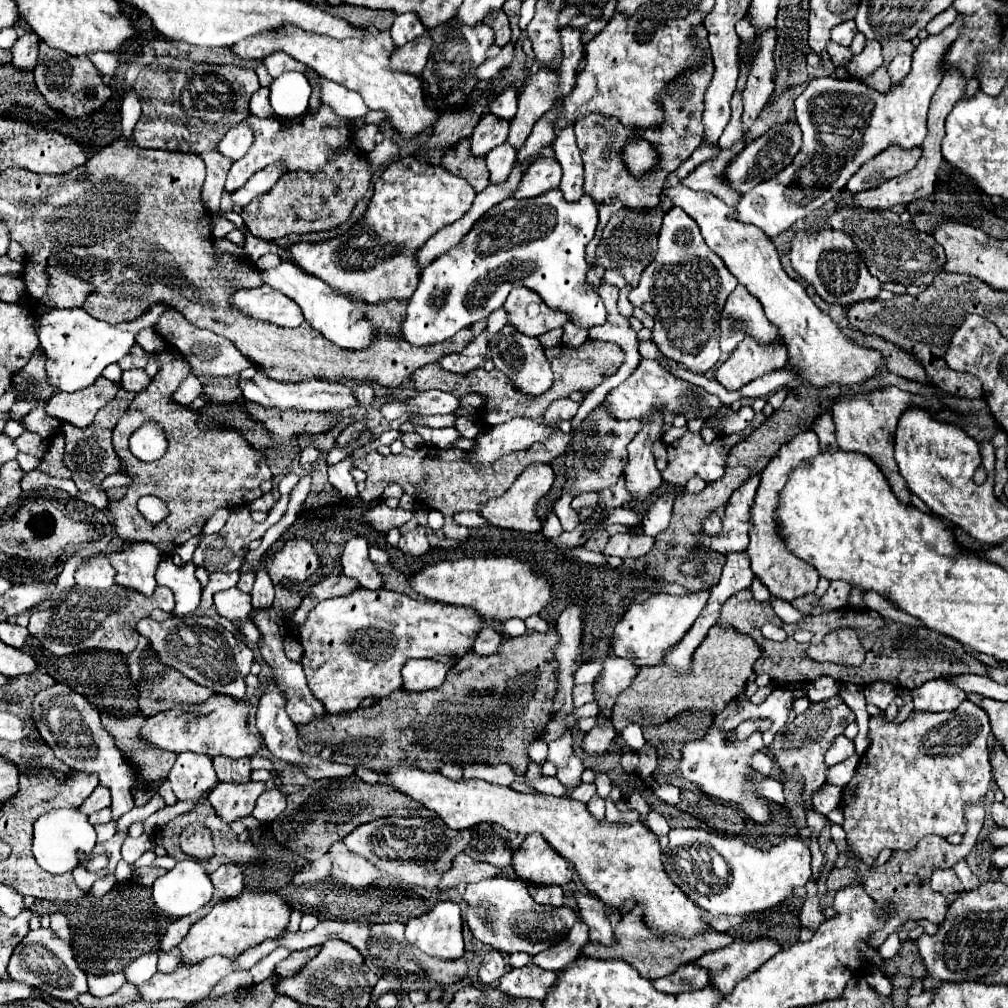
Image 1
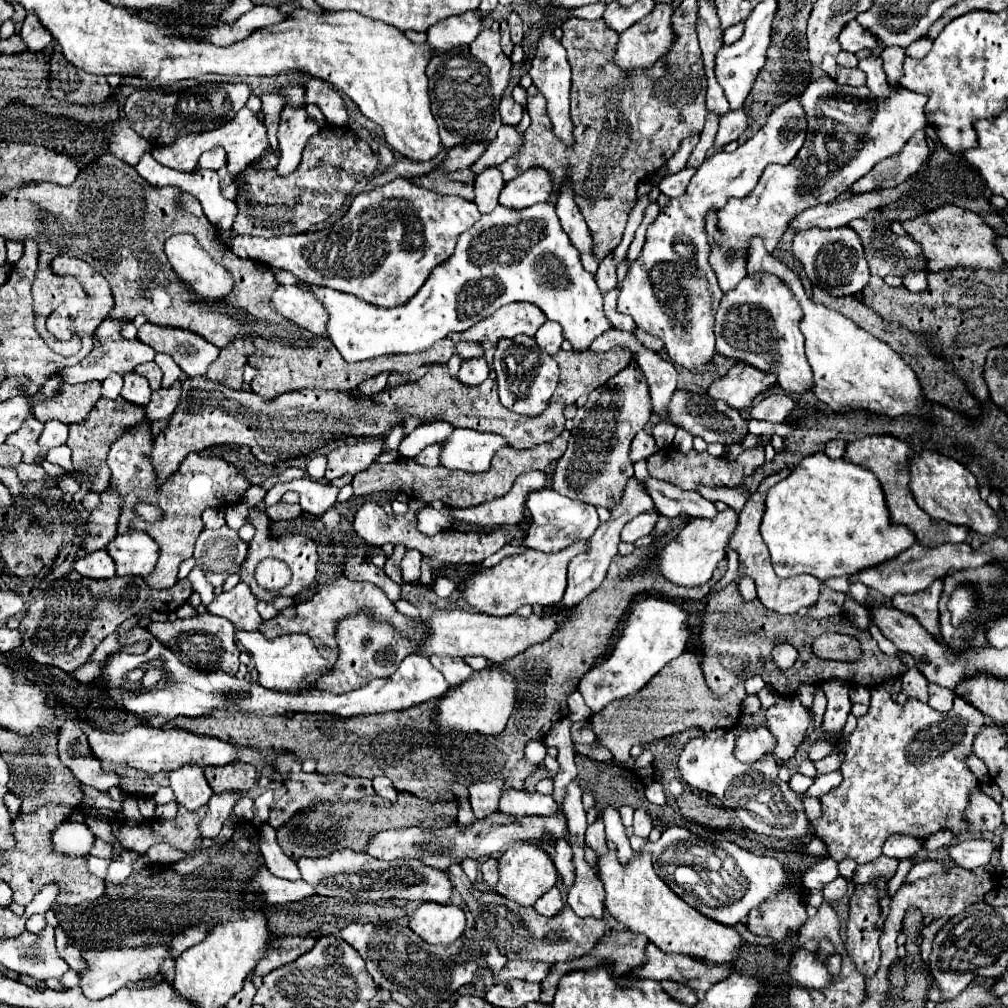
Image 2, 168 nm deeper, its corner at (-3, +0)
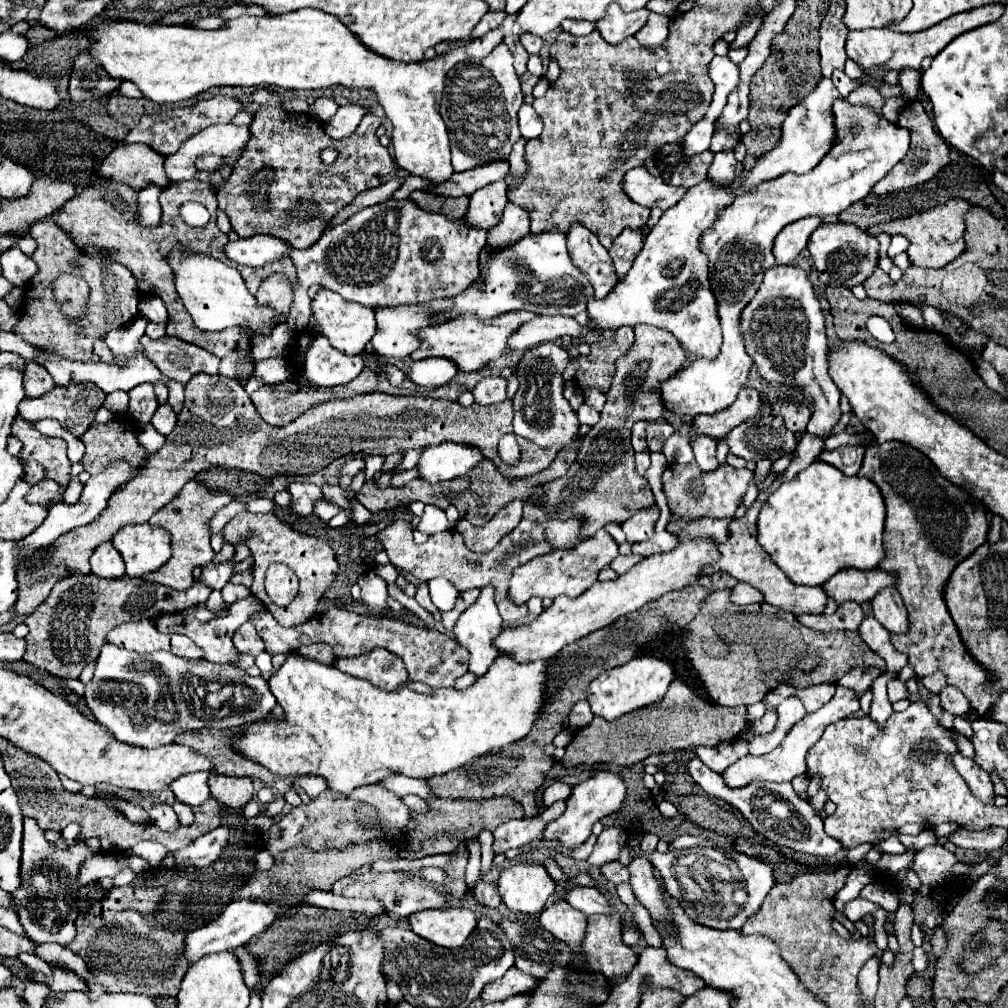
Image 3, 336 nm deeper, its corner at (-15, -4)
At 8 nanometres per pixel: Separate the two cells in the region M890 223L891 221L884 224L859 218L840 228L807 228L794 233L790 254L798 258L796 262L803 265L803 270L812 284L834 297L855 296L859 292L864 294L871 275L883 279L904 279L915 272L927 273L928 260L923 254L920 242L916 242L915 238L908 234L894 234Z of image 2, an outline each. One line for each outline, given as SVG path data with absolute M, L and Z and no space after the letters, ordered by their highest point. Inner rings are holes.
M859 218L852 220L847 225L854 229L854 232L860 238L871 275L883 279L887 277L904 279L908 274L911 275L915 272L927 273L928 260L923 254L920 242L916 242L915 238L908 234L904 234L904 236L894 234L892 228L890 228L890 223L891 221L884 224L884 222Z
M847 225L840 228L822 230L807 228L794 233L791 243L791 256L803 265L812 284L834 297L864 294L871 278L871 272L858 234Z

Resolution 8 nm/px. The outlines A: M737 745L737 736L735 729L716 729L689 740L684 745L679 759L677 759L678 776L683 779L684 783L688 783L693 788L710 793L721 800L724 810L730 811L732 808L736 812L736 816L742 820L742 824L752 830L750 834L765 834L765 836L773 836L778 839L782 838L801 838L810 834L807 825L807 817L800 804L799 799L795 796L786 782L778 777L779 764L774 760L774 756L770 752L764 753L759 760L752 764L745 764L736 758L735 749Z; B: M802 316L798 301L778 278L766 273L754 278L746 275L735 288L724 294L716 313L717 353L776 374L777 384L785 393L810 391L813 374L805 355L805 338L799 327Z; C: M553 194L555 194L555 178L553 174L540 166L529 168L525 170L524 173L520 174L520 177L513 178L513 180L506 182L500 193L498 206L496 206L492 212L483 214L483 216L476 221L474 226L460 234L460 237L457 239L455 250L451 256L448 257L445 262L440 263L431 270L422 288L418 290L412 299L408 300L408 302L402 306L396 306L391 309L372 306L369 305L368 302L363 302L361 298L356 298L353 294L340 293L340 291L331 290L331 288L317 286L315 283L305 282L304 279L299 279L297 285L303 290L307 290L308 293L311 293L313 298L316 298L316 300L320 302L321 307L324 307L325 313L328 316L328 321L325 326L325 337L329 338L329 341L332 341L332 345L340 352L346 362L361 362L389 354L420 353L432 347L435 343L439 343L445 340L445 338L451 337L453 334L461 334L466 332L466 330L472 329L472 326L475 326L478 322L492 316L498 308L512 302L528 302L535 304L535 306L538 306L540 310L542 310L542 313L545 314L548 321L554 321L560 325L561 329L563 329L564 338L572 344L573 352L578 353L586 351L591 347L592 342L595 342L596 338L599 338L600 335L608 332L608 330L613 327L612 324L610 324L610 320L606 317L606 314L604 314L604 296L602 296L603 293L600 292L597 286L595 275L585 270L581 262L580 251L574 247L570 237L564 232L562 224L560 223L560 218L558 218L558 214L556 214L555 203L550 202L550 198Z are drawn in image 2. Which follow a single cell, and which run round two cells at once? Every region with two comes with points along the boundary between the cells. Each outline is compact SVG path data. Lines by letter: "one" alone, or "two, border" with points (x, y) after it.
A: one
B: one
C: two, border (549, 201), (534, 203), (520, 208), (509, 208), (499, 203)

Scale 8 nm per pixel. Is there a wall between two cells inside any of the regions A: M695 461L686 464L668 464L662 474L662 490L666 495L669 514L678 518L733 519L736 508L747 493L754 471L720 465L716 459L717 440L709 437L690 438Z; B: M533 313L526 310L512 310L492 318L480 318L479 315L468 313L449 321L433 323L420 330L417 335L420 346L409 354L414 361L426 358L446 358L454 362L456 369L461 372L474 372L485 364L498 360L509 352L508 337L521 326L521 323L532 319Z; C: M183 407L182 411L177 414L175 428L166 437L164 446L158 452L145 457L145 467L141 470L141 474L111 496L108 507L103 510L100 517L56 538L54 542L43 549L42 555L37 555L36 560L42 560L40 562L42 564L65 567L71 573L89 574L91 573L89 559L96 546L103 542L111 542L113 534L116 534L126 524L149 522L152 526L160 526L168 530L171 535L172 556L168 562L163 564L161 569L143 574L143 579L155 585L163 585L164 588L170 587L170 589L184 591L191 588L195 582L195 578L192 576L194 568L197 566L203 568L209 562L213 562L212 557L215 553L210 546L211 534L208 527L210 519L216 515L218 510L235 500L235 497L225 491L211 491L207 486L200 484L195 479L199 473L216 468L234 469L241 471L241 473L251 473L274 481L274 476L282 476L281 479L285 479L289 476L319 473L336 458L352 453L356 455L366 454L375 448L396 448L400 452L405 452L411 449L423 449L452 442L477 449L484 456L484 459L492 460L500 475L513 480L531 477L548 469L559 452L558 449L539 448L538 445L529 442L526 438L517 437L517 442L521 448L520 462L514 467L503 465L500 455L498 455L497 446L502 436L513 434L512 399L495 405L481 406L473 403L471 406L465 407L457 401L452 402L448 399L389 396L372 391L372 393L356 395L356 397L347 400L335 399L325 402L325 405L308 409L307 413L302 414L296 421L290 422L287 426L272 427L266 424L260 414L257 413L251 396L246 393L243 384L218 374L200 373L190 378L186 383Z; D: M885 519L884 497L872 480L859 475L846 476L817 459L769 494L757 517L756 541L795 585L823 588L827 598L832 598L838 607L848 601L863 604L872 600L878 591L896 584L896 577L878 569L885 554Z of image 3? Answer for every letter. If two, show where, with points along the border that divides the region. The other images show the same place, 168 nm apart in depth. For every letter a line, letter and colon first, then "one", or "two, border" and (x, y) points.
A: two, border (694, 461), (704, 471), (711, 471), (720, 466)
B: one
C: two, border (194, 479), (188, 481), (149, 521)
D: two, border (877, 567), (870, 569), (847, 567), (836, 572), (820, 586)

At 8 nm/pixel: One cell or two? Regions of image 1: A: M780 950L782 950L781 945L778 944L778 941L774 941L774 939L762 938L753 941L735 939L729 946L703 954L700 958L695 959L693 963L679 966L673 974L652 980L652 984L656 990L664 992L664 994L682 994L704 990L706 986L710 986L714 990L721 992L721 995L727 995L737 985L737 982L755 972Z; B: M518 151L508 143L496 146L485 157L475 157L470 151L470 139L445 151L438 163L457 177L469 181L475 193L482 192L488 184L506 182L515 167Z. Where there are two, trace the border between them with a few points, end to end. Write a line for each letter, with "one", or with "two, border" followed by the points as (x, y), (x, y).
A: two, border (692, 963), (703, 967), (708, 972), (708, 983), (710, 985)
B: two, border (485, 157), (484, 163), (487, 166), (489, 183)

